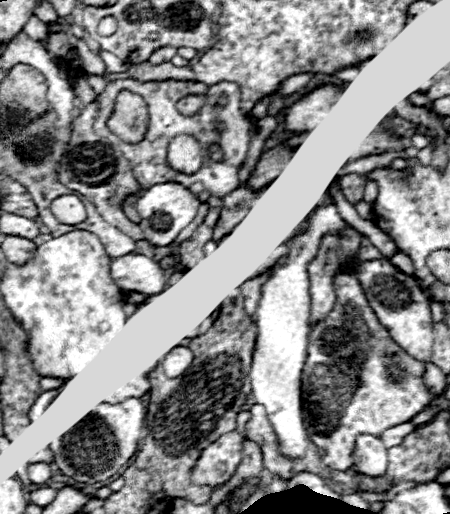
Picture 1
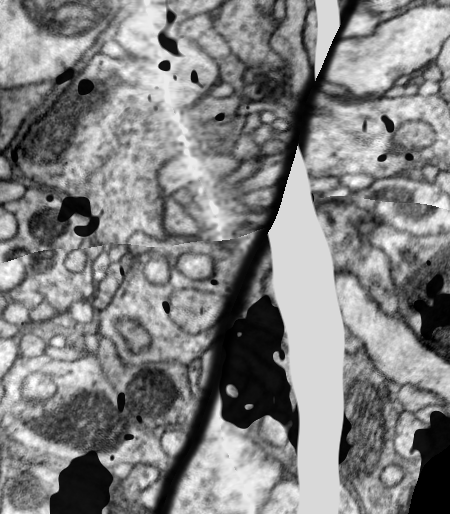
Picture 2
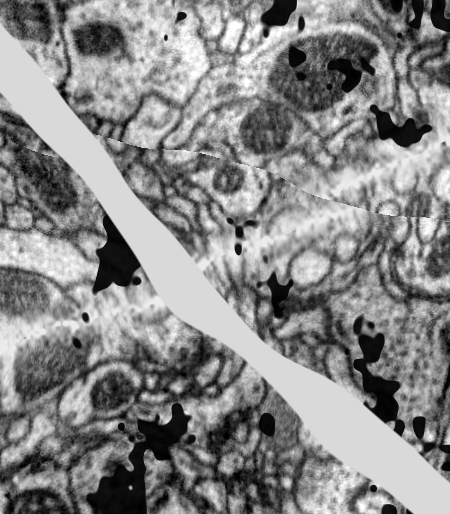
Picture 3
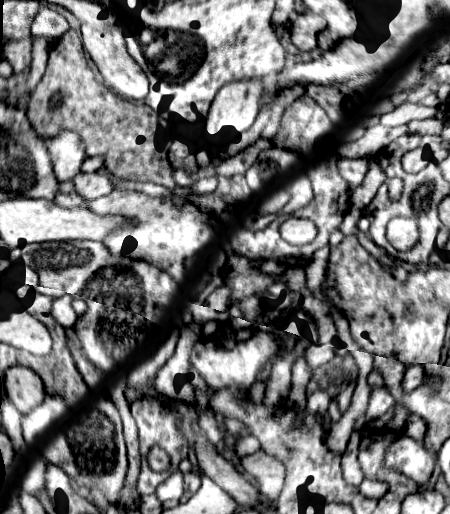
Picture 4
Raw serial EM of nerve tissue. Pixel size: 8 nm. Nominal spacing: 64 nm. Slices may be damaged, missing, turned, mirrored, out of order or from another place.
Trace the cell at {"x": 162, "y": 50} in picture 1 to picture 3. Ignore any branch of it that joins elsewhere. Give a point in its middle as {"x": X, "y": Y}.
{"x": 399, "y": 230}

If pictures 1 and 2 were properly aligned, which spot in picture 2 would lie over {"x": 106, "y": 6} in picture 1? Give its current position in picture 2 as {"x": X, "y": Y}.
{"x": 22, "y": 280}

